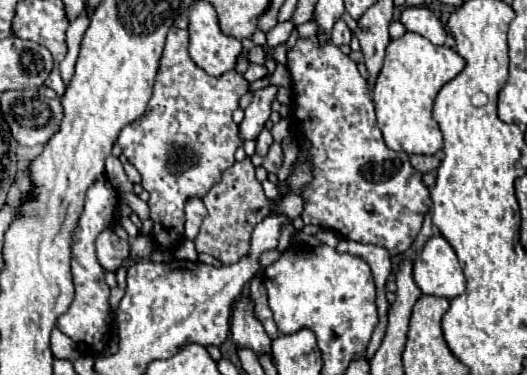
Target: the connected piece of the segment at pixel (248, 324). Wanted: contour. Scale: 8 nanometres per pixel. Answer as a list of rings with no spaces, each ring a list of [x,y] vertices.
[[[236,300],[232,312],[232,338],[238,348],[250,348],[256,356],[270,354],[270,336],[252,312],[252,300]]]

